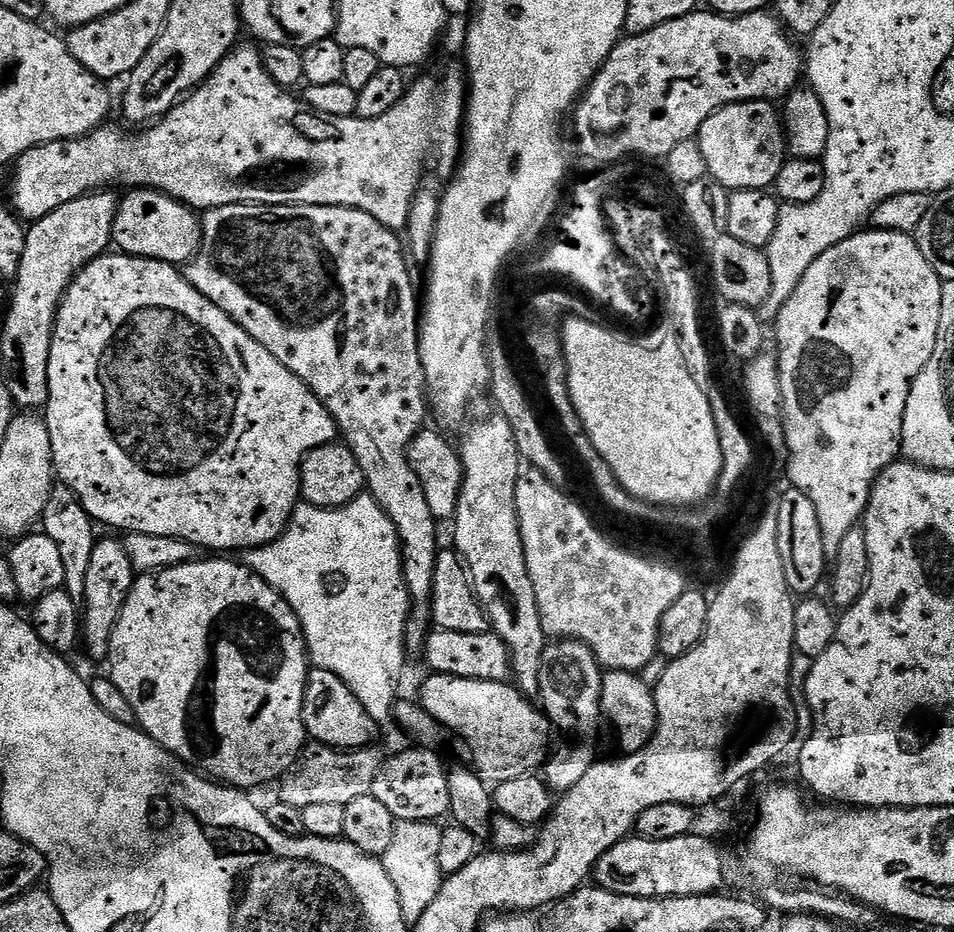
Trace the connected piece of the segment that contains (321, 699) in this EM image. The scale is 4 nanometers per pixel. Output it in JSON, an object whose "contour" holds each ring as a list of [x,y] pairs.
{"contour":[[[313,667],[308,673],[306,690],[304,691],[304,705],[302,706],[302,718],[304,719],[304,731],[317,744],[325,744],[331,748],[351,750],[365,747],[376,736],[378,725],[370,714],[358,702],[354,690],[338,678],[330,670],[322,670]]]}

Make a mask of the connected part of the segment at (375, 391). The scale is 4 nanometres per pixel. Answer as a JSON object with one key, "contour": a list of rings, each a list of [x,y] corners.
{"contour":[[[231,204],[221,208],[209,208],[203,213],[200,225],[200,248],[196,255],[186,265],[186,275],[190,283],[209,300],[214,302],[229,316],[236,320],[250,338],[254,338],[286,370],[290,370],[297,376],[308,389],[326,406],[328,413],[334,418],[339,435],[343,443],[347,444],[349,450],[358,458],[358,466],[362,466],[362,474],[366,485],[367,495],[373,496],[382,506],[382,510],[394,522],[396,533],[400,539],[400,557],[402,558],[402,570],[404,581],[408,591],[411,604],[404,631],[404,647],[409,657],[419,657],[424,650],[424,644],[428,641],[430,625],[432,624],[432,575],[434,574],[434,562],[438,545],[436,545],[436,527],[438,521],[436,515],[430,510],[430,502],[426,502],[426,490],[414,474],[414,470],[408,464],[408,446],[416,435],[425,427],[424,415],[427,417],[430,412],[426,403],[426,385],[424,383],[424,367],[420,357],[420,313],[418,307],[418,292],[412,285],[412,276],[408,273],[409,261],[406,259],[406,248],[393,229],[382,226],[370,214],[353,208],[339,208],[338,206],[310,206],[309,204]]]}

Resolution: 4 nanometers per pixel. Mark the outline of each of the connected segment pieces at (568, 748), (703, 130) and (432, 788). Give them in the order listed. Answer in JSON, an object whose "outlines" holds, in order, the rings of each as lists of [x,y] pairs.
{"outlines":[[[[556,640],[545,643],[542,670],[538,674],[539,699],[544,700],[542,711],[554,729],[554,735],[550,740],[548,759],[542,769],[542,779],[553,793],[563,794],[578,786],[578,782],[586,775],[586,770],[590,770],[590,766],[597,763],[596,751],[600,748],[600,724],[602,725],[600,695],[603,681],[602,669],[596,655],[581,640]]],[[[747,100],[741,104],[726,104],[706,118],[698,133],[702,155],[706,158],[708,175],[729,190],[738,188],[758,188],[768,190],[778,178],[786,159],[786,137],[781,113],[775,103],[767,100]]],[[[408,746],[405,752],[381,759],[380,769],[374,777],[371,794],[390,810],[396,822],[440,822],[449,815],[450,802],[449,769],[440,765],[439,751],[423,746]]]]}

